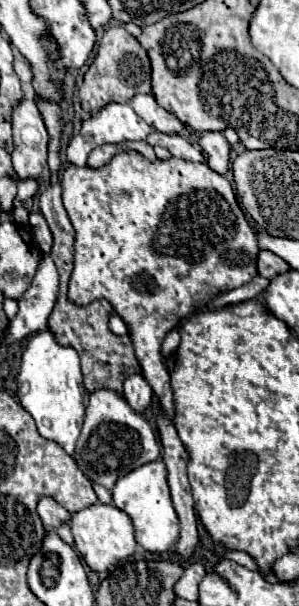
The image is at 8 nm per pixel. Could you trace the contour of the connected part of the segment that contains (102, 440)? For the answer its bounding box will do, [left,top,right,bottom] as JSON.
[74,388,160,490]

